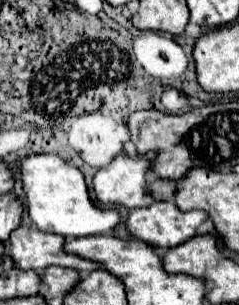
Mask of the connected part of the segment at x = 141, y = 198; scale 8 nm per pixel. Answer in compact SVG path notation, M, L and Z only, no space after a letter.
M154 153L134 155L134 157L130 157L130 155L118 155L110 165L102 167L94 175L94 181L92 181L92 187L94 187L94 193L96 193L98 203L102 203L102 205L122 205L126 209L138 209L138 207L150 205L154 199L146 191L144 179L148 175L150 159L152 157L154 157Z

